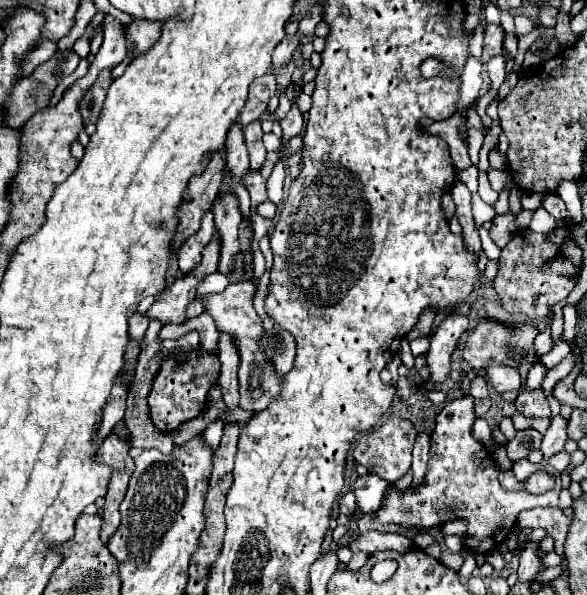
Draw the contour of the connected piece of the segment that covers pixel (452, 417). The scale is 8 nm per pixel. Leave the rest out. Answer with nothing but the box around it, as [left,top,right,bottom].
[373,396,561,554]

